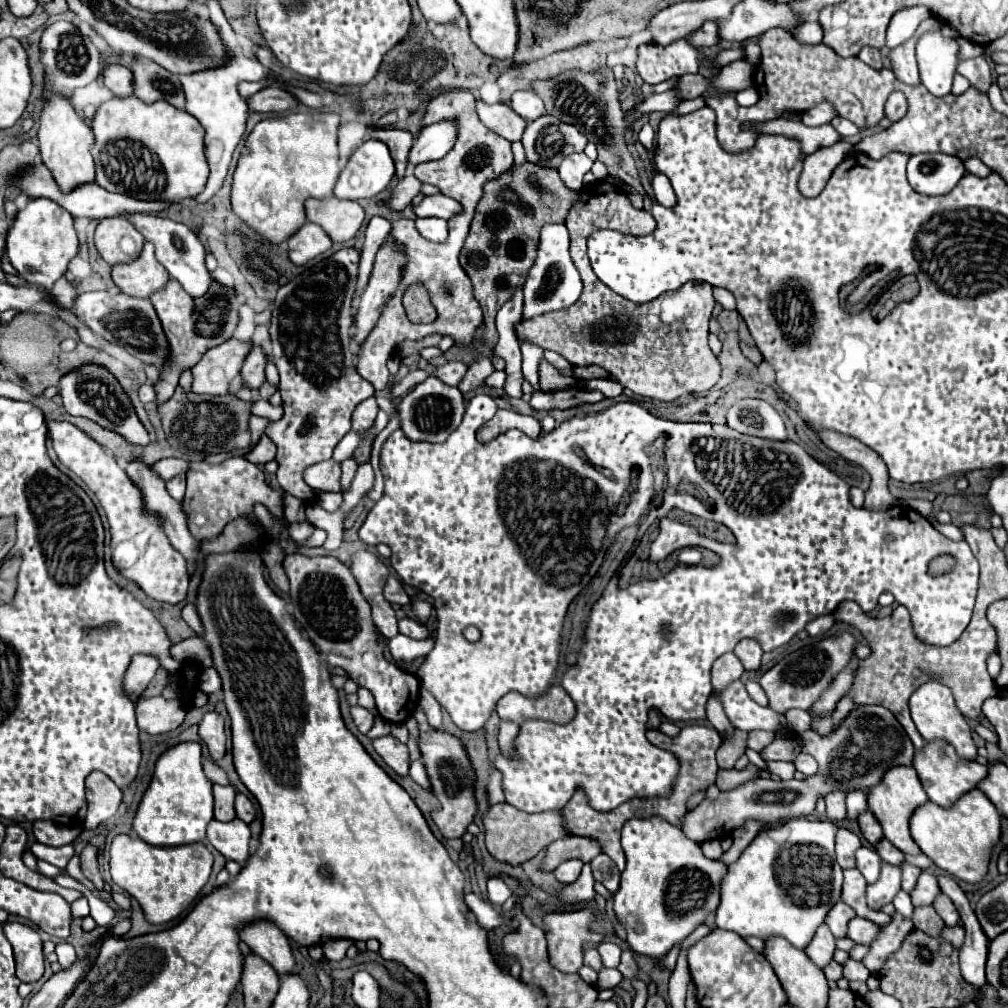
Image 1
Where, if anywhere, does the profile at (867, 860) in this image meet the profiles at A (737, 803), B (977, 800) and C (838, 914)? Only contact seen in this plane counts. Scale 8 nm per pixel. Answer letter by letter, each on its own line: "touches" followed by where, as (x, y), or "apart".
A: apart
B: apart
C: apart

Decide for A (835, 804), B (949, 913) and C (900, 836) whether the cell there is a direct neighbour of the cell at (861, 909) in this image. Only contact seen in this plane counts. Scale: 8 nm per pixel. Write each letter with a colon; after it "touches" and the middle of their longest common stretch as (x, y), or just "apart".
A: apart
B: apart
C: apart

